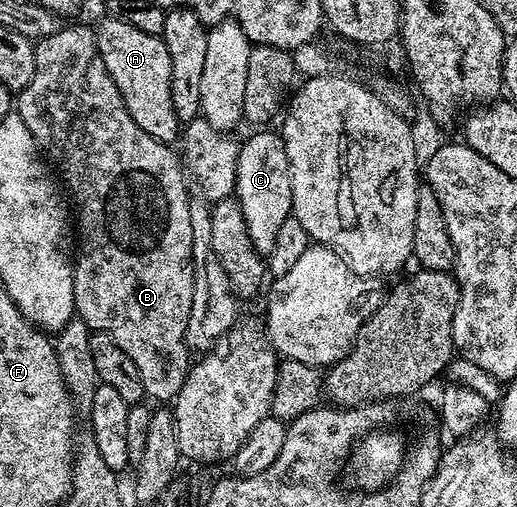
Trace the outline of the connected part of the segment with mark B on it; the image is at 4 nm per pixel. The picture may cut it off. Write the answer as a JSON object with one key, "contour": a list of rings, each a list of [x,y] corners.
{"contour":[[[65,24],[54,35],[39,38],[35,42],[35,47],[34,79],[30,79],[27,87],[18,94],[18,112],[26,123],[26,127],[30,127],[30,135],[34,135],[37,145],[46,154],[47,160],[53,166],[60,165],[61,174],[59,173],[59,176],[62,178],[75,208],[76,205],[80,208],[80,217],[78,213],[78,252],[75,254],[72,270],[74,303],[76,304],[75,316],[82,318],[89,329],[110,335],[110,339],[114,339],[114,343],[118,343],[118,347],[122,347],[122,351],[126,351],[126,355],[130,355],[130,359],[134,359],[134,367],[138,367],[138,375],[142,375],[142,387],[149,398],[153,397],[156,403],[171,402],[178,395],[178,391],[182,391],[182,383],[186,383],[186,375],[190,368],[190,360],[188,361],[190,350],[186,343],[186,327],[190,319],[190,303],[194,299],[192,228],[190,227],[190,207],[188,206],[190,185],[186,180],[181,158],[171,144],[146,135],[146,131],[142,131],[142,127],[138,127],[138,123],[134,123],[134,119],[130,119],[114,79],[110,79],[110,71],[106,71],[106,63],[102,63],[102,55],[96,46],[96,35],[91,28],[87,29],[84,25]]]}

